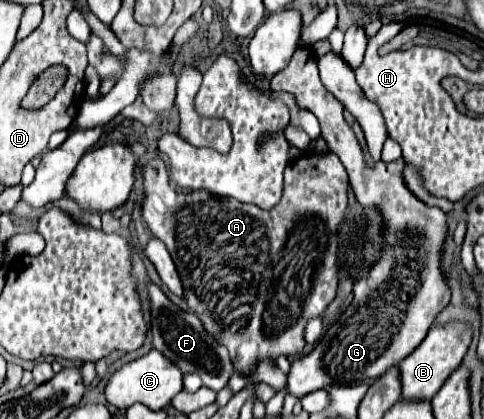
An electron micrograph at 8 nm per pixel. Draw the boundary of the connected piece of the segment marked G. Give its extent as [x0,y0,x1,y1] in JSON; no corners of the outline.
[271,49,451,397]

